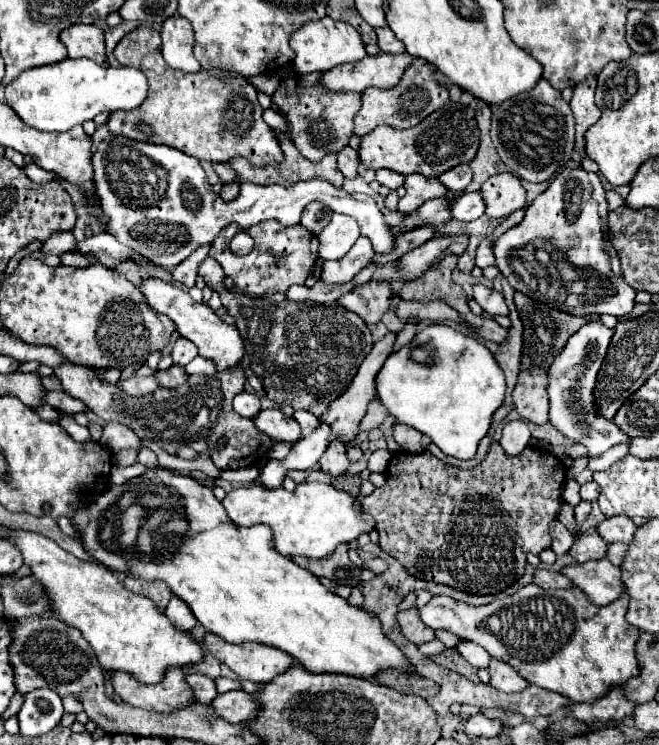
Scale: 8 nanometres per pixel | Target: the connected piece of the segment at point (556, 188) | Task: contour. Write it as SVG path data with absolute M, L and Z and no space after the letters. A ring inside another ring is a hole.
M583 168L563 170L549 188L527 206L523 220L495 242L495 264L517 292L541 300L549 304L549 308L573 316L611 314L623 318L633 310L635 290L623 282L619 254L607 236L607 214L607 198L599 176ZM539 250L549 254L551 266L539 262ZM579 270L591 270L589 274L609 282L595 282L597 278L579 280Z

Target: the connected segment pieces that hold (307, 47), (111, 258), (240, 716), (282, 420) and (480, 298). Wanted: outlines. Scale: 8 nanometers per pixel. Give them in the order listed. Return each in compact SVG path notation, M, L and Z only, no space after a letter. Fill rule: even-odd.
M325 16L321 20L309 20L299 30L295 30L291 34L291 50L295 52L293 68L297 74L323 72L323 70L329 70L329 68L345 64L345 62L359 62L367 56L361 36L349 24L337 22L329 16Z
M107 232L105 234L97 234L97 236L91 236L83 242L77 242L75 250L83 252L83 254L95 254L99 258L101 264L105 264L107 268L115 268L115 264L119 260L125 260L125 258L133 258L137 262L147 262L143 256L139 256L137 252L133 252L131 248L125 248L123 244L119 244L113 236L109 236Z
M243 690L223 692L209 706L213 708L213 712L219 718L223 718L231 724L249 720L251 716L255 716L255 710L257 710L257 702L253 700L253 696L243 692Z
M279 408L261 410L253 422L263 434L267 434L275 442L295 444L301 438L301 426L297 424L297 420L287 418Z
M475 284L473 286L473 298L491 316L495 316L495 314L509 314L507 304L503 300L503 294L493 290L493 288L487 288L483 284Z

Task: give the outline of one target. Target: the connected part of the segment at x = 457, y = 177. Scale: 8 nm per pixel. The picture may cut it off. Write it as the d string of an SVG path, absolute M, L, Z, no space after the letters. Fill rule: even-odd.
M459 164L459 166L451 168L449 172L443 172L437 178L451 192L463 192L467 188L467 184L471 182L471 168L469 168L469 164Z

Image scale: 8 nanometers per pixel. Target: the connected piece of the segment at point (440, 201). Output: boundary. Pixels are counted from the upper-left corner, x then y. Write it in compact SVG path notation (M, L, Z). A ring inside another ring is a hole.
M437 198L437 200L429 200L425 202L421 208L417 208L401 226L395 226L393 232L403 232L409 228L417 228L423 226L423 222L445 222L449 220L449 198Z

